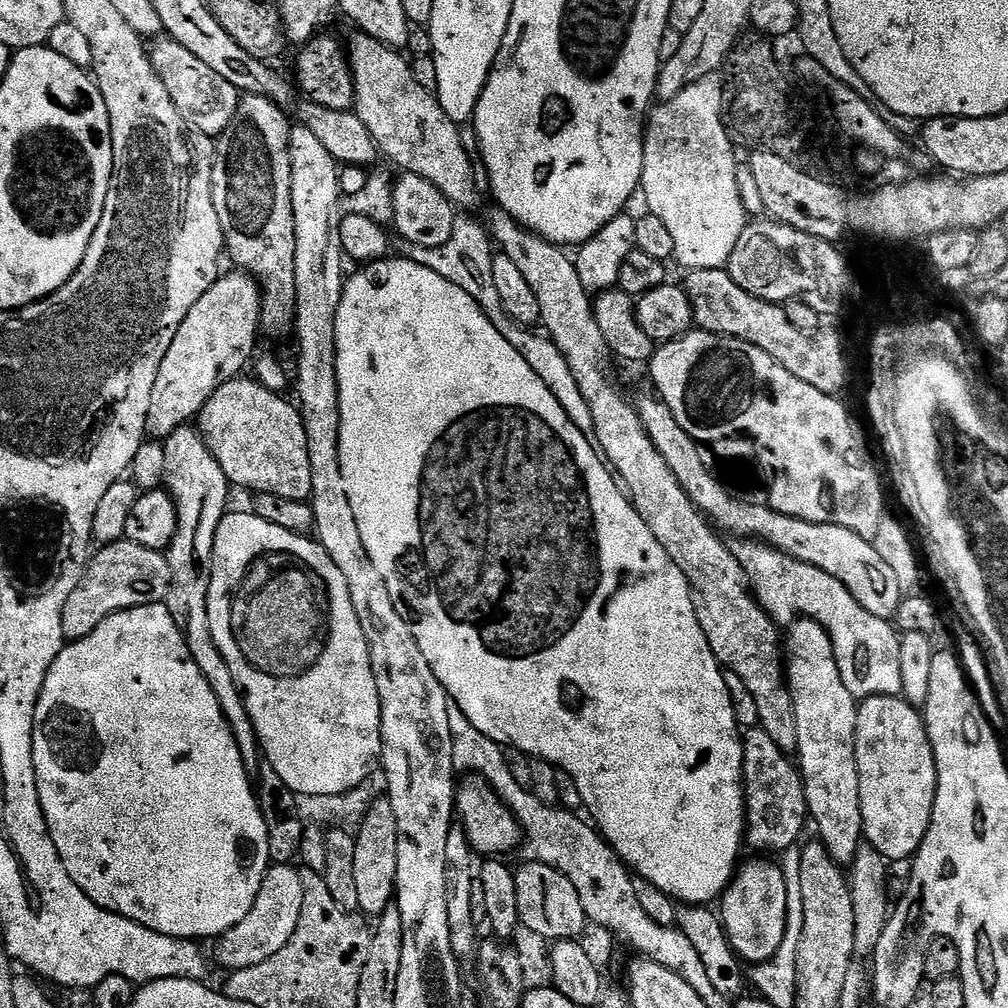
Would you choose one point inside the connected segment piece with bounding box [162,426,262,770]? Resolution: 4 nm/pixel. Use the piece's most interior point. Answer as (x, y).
(193, 479)

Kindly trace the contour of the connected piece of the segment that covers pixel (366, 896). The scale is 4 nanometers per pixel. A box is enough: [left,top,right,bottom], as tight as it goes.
[354,798,398,918]

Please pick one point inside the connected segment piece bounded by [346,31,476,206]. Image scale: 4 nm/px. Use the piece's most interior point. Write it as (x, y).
(407, 124)

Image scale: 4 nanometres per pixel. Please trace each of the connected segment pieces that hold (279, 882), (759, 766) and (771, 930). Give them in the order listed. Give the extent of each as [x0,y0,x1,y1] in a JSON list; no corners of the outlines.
[[215,863,304,970],[742,726,809,853],[718,859,789,966]]

